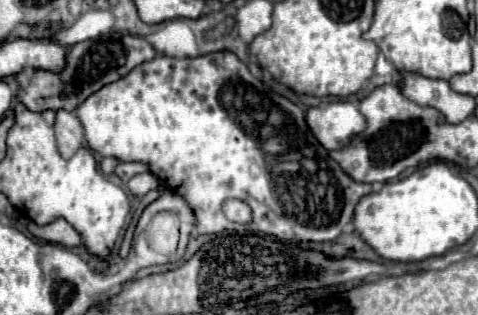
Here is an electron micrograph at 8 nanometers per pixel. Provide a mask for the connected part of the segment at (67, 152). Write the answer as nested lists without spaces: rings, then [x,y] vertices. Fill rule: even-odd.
[[[60,110],[56,114],[56,142],[58,150],[64,158],[70,158],[76,154],[76,150],[82,146],[84,132],[80,120],[66,110]]]

